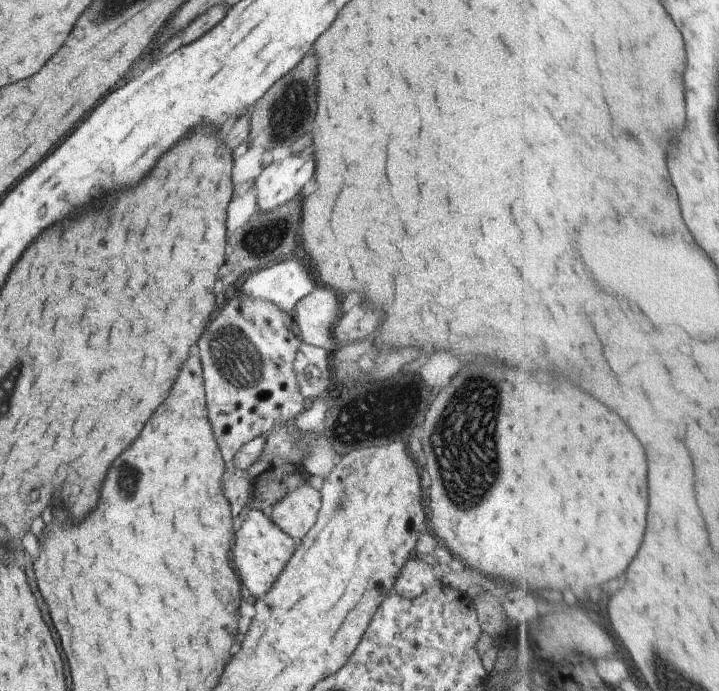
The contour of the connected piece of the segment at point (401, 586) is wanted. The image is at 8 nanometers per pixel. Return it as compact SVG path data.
M420 558L409 559L400 569L392 584L392 592L404 599L412 599L419 596L425 589L439 584L441 568L435 568L423 563Z

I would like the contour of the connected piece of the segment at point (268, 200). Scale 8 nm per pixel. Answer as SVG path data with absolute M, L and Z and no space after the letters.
M287 156L287 160L263 167L254 181L257 208L261 213L266 213L285 204L303 188L307 180L311 180L311 176L313 160L309 156Z

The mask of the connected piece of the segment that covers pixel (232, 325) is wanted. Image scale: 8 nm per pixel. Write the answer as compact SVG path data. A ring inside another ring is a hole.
M234 294L231 296L225 304L220 308L219 313L215 315L215 317L210 318L205 324L205 330L203 330L203 334L201 334L201 338L199 338L199 342L197 342L198 350L198 359L200 362L200 367L202 368L202 379L204 384L204 397L206 400L206 417L208 418L209 424L212 428L212 433L215 439L215 442L218 444L218 449L220 450L224 468L228 468L232 471L232 477L225 482L225 498L229 503L229 506L233 512L236 512L246 506L246 496L249 494L250 484L247 484L247 475L245 469L238 469L233 464L233 457L235 453L250 440L253 440L255 437L259 435L267 435L269 432L276 427L281 426L281 424L286 424L288 422L291 423L294 416L299 414L303 410L303 399L304 397L300 393L298 388L298 382L296 379L295 371L292 367L292 362L295 356L295 353L298 351L299 345L302 343L302 338L299 334L299 329L297 323L295 322L294 315L292 311L281 310L276 307L276 304L269 302L268 300L261 299L252 299L243 297L239 294Z

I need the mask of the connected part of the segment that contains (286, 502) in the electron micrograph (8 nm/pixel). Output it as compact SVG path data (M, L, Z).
M309 483L287 490L275 504L272 504L270 519L295 542L313 526L318 508L320 494Z

